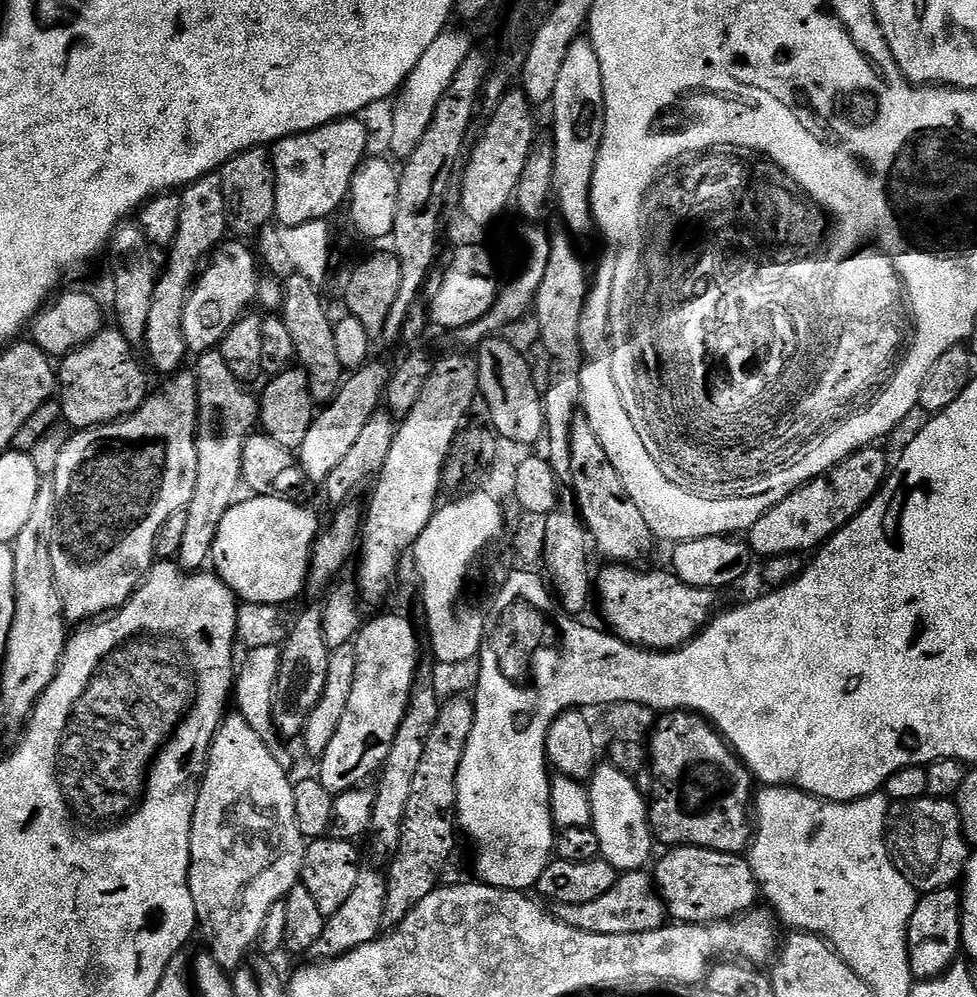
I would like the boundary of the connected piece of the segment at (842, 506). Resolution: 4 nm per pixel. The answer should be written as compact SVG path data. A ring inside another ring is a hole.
M883 447L863 448L838 462L826 474L794 490L778 506L766 510L746 534L746 543L757 557L781 556L791 552L811 553L829 540L842 526L850 523L876 497L888 479L890 460ZM809 551L809 552L808 552Z

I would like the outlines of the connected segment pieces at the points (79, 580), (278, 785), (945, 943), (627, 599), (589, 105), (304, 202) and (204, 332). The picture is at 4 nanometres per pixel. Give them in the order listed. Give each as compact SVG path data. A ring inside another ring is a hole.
M181 370L169 380L172 381L161 392L153 391L137 412L132 412L129 416L124 416L120 420L112 420L108 424L100 424L96 428L77 431L72 440L66 442L66 446L62 449L62 458L58 458L58 466L54 473L55 479L57 481L68 480L68 485L62 488L62 495L58 500L56 524L52 528L52 537L50 538L50 559L54 566L54 582L58 586L58 594L62 598L64 615L69 621L92 622L105 614L115 612L117 608L121 608L136 593L136 588L148 575L157 559L156 539L158 538L158 530L162 530L166 518L170 518L170 514L174 514L174 510L187 508L190 498L194 498L194 482L198 482L196 432L200 415L196 378L191 371Z
M239 714L225 715L224 721L220 723L220 729L216 732L214 742L208 751L208 765L204 771L204 779L200 781L200 793L198 802L194 810L194 822L192 823L192 833L190 834L190 870L188 871L188 881L190 882L190 894L194 898L194 910L199 927L204 928L204 936L208 939L210 955L214 957L226 970L235 970L245 963L244 955L251 948L257 947L262 926L266 922L266 914L275 904L281 903L288 891L294 885L301 883L304 870L304 850L306 838L302 830L298 830L298 818L294 814L294 784L288 781L286 768L279 764L273 749L258 736L257 731L246 722L246 718Z
M955 888L923 893L916 901L916 909L908 927L908 957L910 970L917 981L941 976L961 955L960 906L961 893Z
M609 563L594 580L594 592L600 596L600 612L609 629L621 640L634 644L638 648L646 648L654 652L666 652L674 648L682 648L689 640L694 639L717 615L717 593L710 588L690 586L676 577L675 572L639 572L641 569L626 564Z
M576 39L563 59L550 103L550 130L554 134L554 208L564 219L563 227L572 234L593 231L594 228L592 179L604 133L604 84L606 88L606 66L594 50L591 39Z
M345 118L342 120L335 120L321 128L315 128L309 132L300 132L297 136L287 136L284 140L277 140L274 147L271 149L272 165L274 166L274 174L276 175L276 189L274 190L274 206L276 207L276 214L274 217L275 223L281 228L289 228L290 226L302 226L306 222L314 222L315 220L328 220L331 217L331 212L336 207L343 205L348 199L348 189L352 187L352 179L357 170L360 169L361 164L364 163L368 152L368 128L360 121L360 118Z
M225 242L213 251L188 298L184 311L184 337L189 353L213 351L230 326L234 326L260 296L260 268L256 265L256 256L244 245L247 243L236 243L240 244Z

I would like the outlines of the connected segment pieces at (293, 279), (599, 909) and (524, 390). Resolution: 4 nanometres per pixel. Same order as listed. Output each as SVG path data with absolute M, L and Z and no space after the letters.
M291 273L289 277L282 290L282 319L294 341L297 363L303 368L310 382L313 401L325 404L336 396L346 370L341 366L338 346L335 345L335 325L326 312L317 285L298 273Z
M647 871L625 872L617 875L614 886L602 894L602 898L594 898L594 902L581 904L557 904L554 915L557 920L566 922L578 930L586 930L590 934L642 934L650 930L665 927L666 909L660 897L655 879L647 876Z
M491 338L482 341L475 353L476 373L480 379L479 395L484 396L484 404L492 415L491 427L501 441L509 440L512 444L532 444L544 436L544 397L532 377L532 366L527 355L520 356L516 348L511 348L502 338Z

